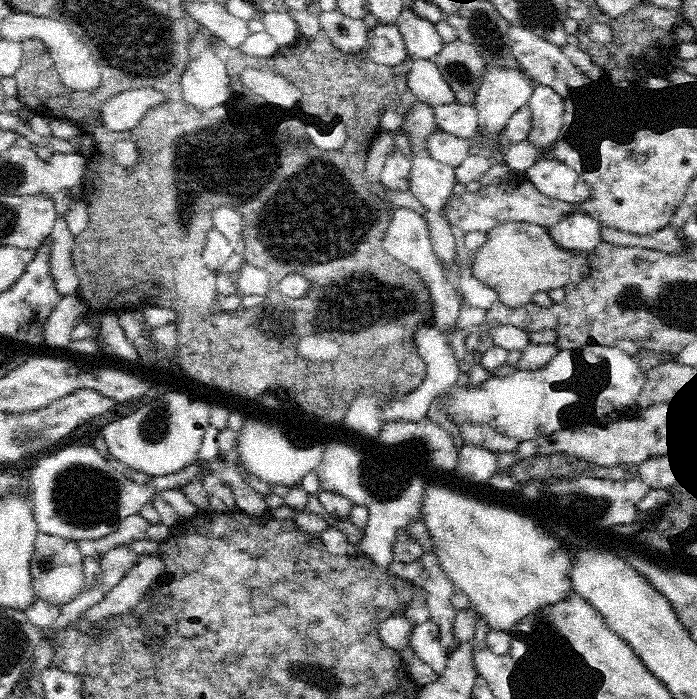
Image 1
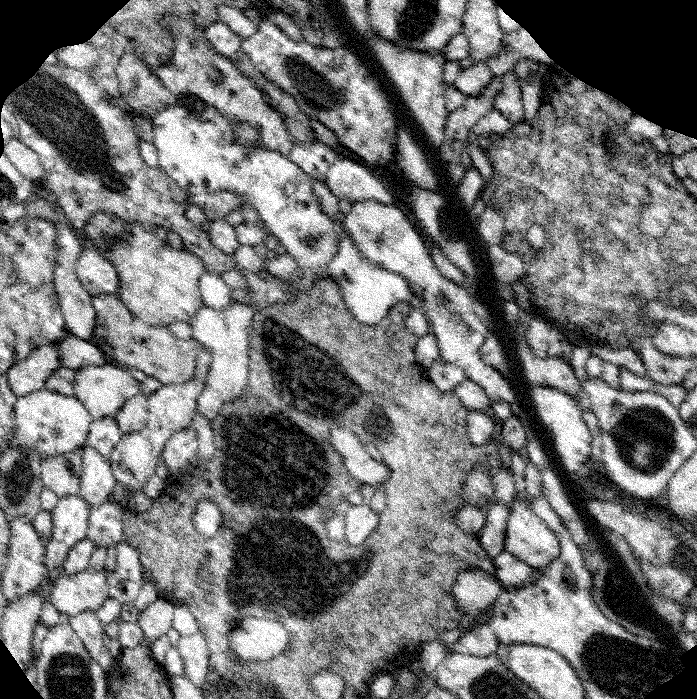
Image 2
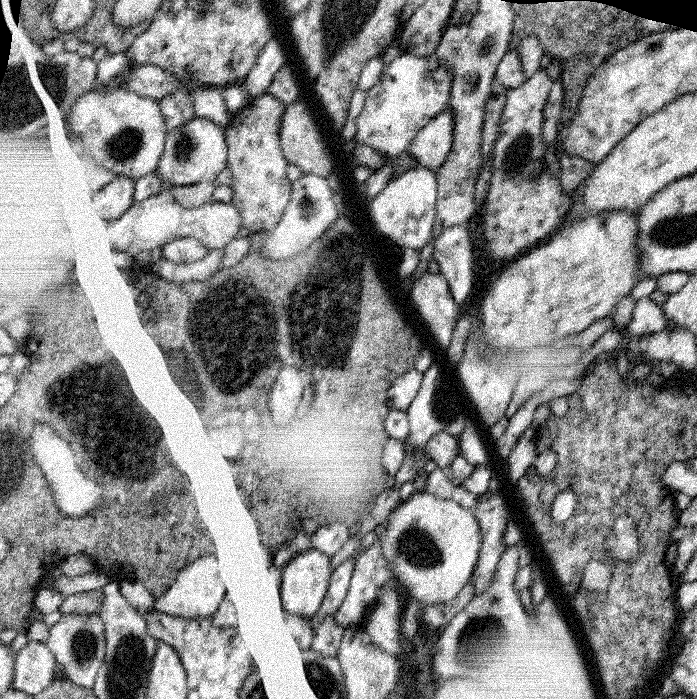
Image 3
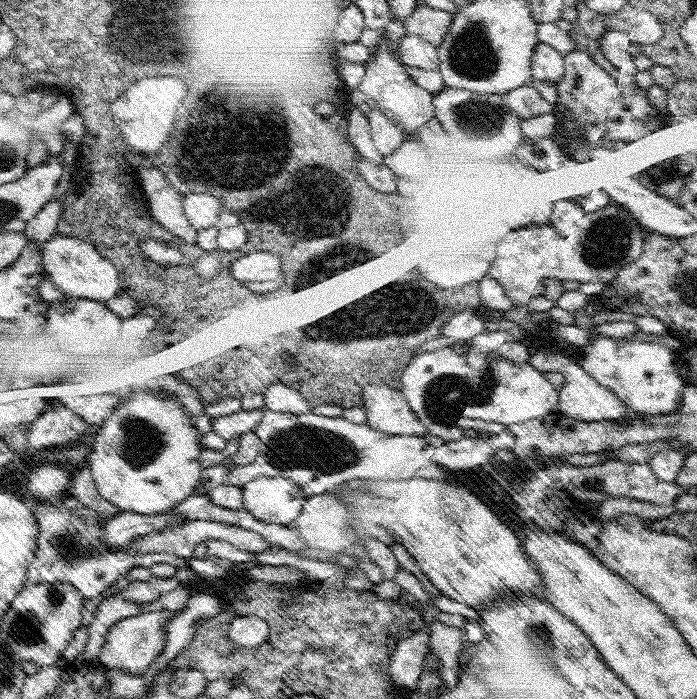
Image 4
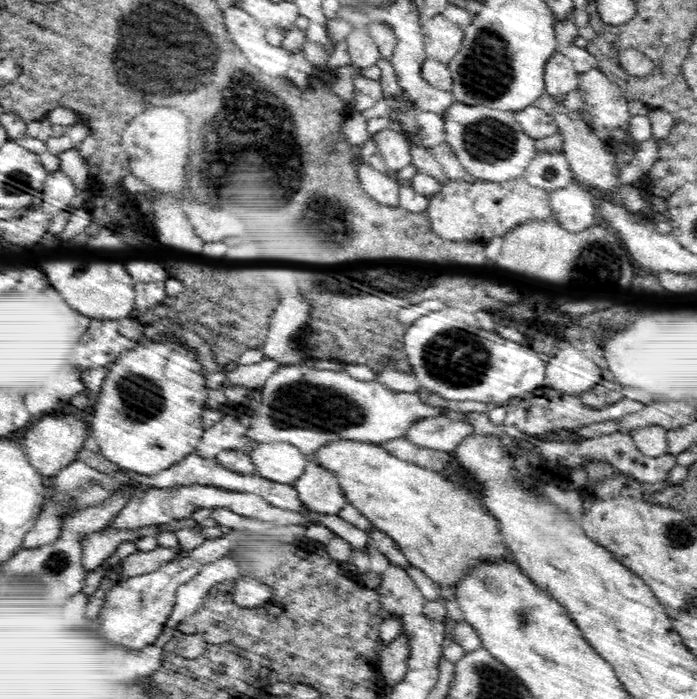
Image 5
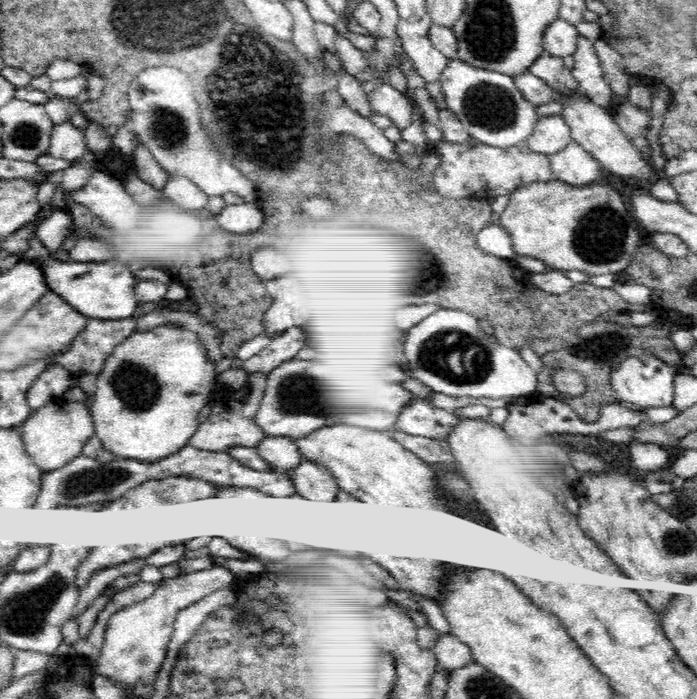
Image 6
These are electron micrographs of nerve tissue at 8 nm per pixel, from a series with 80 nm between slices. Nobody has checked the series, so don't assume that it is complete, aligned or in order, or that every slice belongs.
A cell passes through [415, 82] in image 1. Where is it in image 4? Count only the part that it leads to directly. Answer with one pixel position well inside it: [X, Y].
[421, 55]

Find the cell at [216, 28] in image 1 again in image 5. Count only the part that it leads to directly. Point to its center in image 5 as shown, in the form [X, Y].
[251, 37]

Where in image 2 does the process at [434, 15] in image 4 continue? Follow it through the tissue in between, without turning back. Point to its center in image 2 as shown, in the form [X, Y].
[61, 472]

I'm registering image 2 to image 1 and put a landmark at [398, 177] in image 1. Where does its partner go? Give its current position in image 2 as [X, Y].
[190, 432]

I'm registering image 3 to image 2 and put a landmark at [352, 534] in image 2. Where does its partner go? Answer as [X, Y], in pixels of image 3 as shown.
[220, 440]

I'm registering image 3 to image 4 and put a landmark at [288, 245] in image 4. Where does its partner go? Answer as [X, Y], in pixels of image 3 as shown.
[270, 362]

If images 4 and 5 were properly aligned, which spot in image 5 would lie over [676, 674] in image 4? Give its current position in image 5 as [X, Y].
[660, 650]

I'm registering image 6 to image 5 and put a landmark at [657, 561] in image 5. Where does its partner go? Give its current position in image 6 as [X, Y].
[656, 570]

